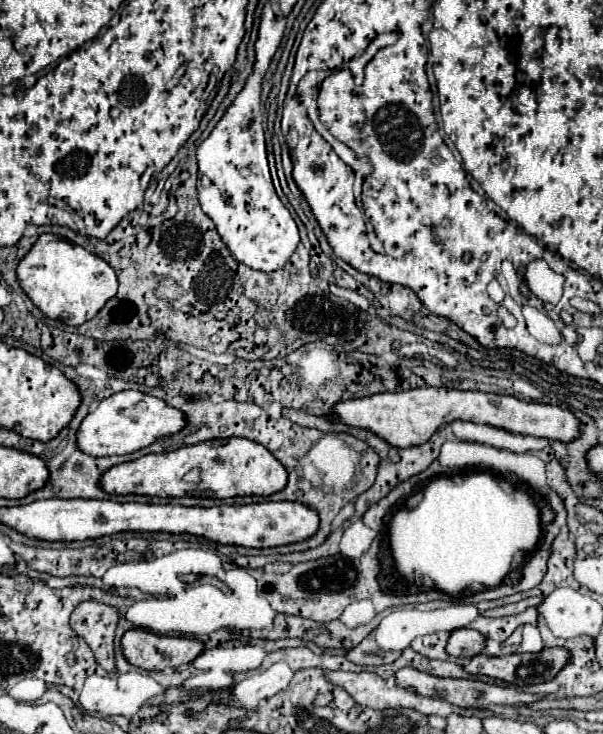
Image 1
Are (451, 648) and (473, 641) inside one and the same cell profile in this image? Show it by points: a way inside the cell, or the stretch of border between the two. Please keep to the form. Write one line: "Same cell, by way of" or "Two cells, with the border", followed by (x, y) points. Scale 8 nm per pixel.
Same cell, by way of (452, 647)

